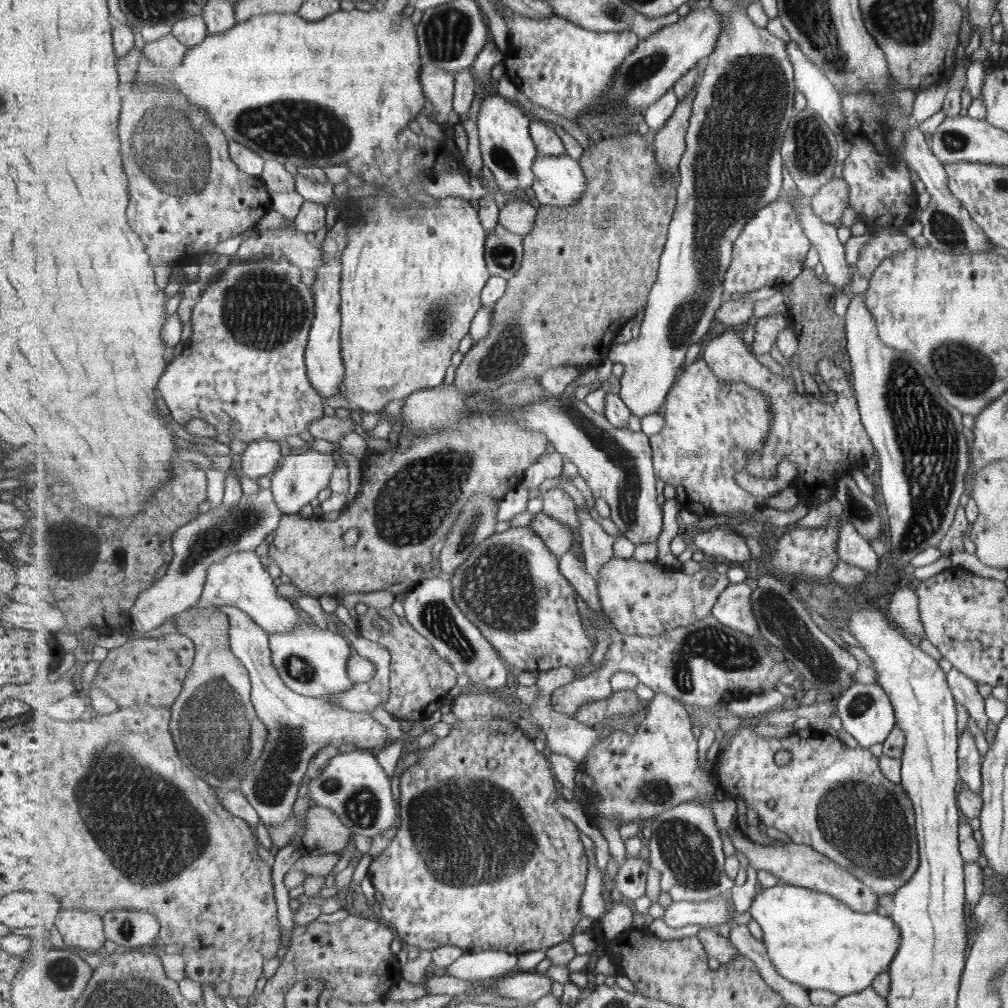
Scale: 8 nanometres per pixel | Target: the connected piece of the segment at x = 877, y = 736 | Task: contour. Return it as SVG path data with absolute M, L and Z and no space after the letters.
M855 683L842 695L835 697L836 715L841 719L842 729L848 732L863 749L881 744L894 729L895 714L889 696L879 683Z

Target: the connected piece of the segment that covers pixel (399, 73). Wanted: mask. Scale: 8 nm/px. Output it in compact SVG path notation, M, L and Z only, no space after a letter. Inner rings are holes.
M384 2L383 9L375 9L371 6L361 6L353 11L339 10L328 17L318 21L308 21L301 18L298 13L267 13L255 15L249 20L236 25L225 32L208 34L202 44L189 47L181 66L175 68L156 66L148 57L141 58L140 66L136 71L134 81L145 81L151 85L161 87L173 87L178 94L182 94L193 106L207 108L207 113L218 128L224 130L229 140L239 141L261 155L265 160L275 160L283 164L291 164L295 167L314 165L325 168L331 165L345 165L351 158L365 156L369 150L377 148L385 138L393 138L401 133L403 128L409 126L411 120L419 118L423 108L427 106L427 98L423 84L421 84L421 55L418 39L418 27L411 22L410 17L405 17L405 6ZM347 150L355 150L357 156L349 156Z

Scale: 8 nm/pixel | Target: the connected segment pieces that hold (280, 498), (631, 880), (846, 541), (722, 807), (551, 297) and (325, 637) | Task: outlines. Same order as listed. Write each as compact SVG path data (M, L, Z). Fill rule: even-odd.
M309 450L300 455L287 455L282 459L278 469L271 474L271 486L278 507L287 514L297 514L303 506L307 506L313 498L329 486L331 472L339 468L336 454L322 454Z
M628 857L626 862L618 867L618 872L613 879L613 889L615 895L620 895L623 899L637 900L647 894L647 874L649 874L650 862L645 862L643 858Z
M841 513L839 517L839 536L838 553L840 560L847 561L868 573L879 572L879 556L877 552L871 548L868 540L860 538L857 528L847 522L845 514Z
M726 798L722 801L711 801L711 806L715 810L715 824L719 828L719 832L725 836L729 834L735 849L742 852L749 861L749 865L757 870L765 870L779 878L780 884L791 884L793 886L801 886L811 890L821 891L831 894L833 898L846 902L854 911L862 913L871 913L877 911L877 898L879 894L875 894L875 890L871 890L871 886L867 886L862 879L851 874L850 870L839 865L837 862L830 860L826 855L821 854L812 846L802 845L799 843L782 843L780 846L763 845L753 842L747 835L739 830L738 818L736 816L735 798Z
M635 134L633 138L627 138L627 148L623 150L623 138L615 136L610 138L600 137L593 139L590 146L585 148L583 156L579 162L585 175L587 176L587 192L583 198L573 206L567 208L554 207L552 212L553 216L549 216L546 221L549 223L541 224L541 220L545 220L543 208L539 208L539 226L525 238L524 259L517 274L508 280L507 290L505 294L496 302L495 307L495 320L493 320L493 330L489 332L487 338L473 343L471 349L464 355L461 364L458 366L455 374L455 383L460 390L465 394L476 393L478 390L493 390L495 380L505 378L509 372L517 372L517 370L527 370L527 377L535 377L540 380L543 374L557 366L573 363L578 368L599 368L609 356L611 346L615 345L615 338L619 338L619 330L629 320L633 319L639 310L644 309L648 303L651 289L653 285L659 280L659 269L662 260L663 248L666 248L668 242L668 231L670 230L670 222L673 220L675 209L678 204L678 177L668 180L668 186L655 187L653 180L658 174L658 162L655 159L655 146L652 134Z
M301 621L293 632L271 634L270 646L275 668L281 678L300 695L330 702L327 696L339 696L341 692L351 690L356 683L349 677L347 670L354 651L350 642L339 632L331 632L325 626L309 626Z

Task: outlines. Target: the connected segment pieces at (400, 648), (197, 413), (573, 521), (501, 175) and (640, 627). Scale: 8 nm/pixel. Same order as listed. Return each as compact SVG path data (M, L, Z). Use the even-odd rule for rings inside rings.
M370 608L357 623L361 637L379 642L391 654L391 694L383 705L385 711L397 719L416 721L416 726L427 723L427 719L438 712L445 700L449 699L447 692L458 683L459 674L455 666L443 659L429 639L424 638L405 617L399 617L391 608ZM377 618L389 620L393 626L391 631L381 632L375 626Z
M282 255L277 261L270 256L266 256L261 261L255 262L232 262L230 267L226 269L221 278L210 283L198 302L192 316L192 333L189 341L184 345L184 351L177 358L171 360L166 369L166 373L160 379L158 390L159 396L163 397L173 417L179 424L186 426L191 424L195 419L203 419L205 422L215 426L219 434L226 433L231 435L229 424L232 421L238 422L239 431L234 434L235 438L244 441L247 444L259 439L269 439L272 441L284 442L287 436L295 436L301 434L309 428L309 424L313 420L323 418L323 396L319 394L319 390L315 390L315 386L311 384L307 375L306 364L306 348L310 340L310 330L315 320L315 297L311 286L301 282L301 267L295 263L291 263L288 257Z
M559 486L549 489L543 494L543 497L544 512L561 522L571 525L575 538L580 538L580 546L582 546L583 538L581 528L579 528L578 509L575 508L573 498Z
M486 96L478 114L478 135L483 164L503 191L527 190L535 182L534 165L540 155L530 132L532 118L501 96Z
M617 556L611 557L611 560L601 567L596 582L602 608L614 626L623 634L636 634L636 637L643 636L644 638L660 636L661 633L667 633L679 626L690 626L711 616L718 598L730 586L727 574L719 574L715 569L701 569L695 575L687 575L681 570L669 571L654 561L638 562L633 557L625 559ZM707 576L716 579L715 584L709 588L703 586L703 579Z

